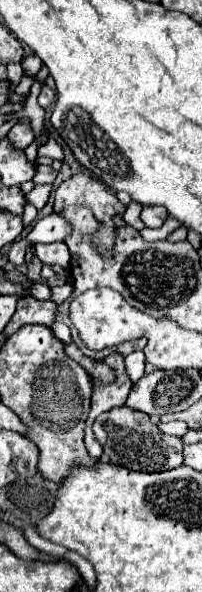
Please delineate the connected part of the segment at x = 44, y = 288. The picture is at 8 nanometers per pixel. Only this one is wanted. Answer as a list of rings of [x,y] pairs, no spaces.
[[[34,281],[30,287],[31,296],[39,300],[50,300],[51,289],[46,284]]]

